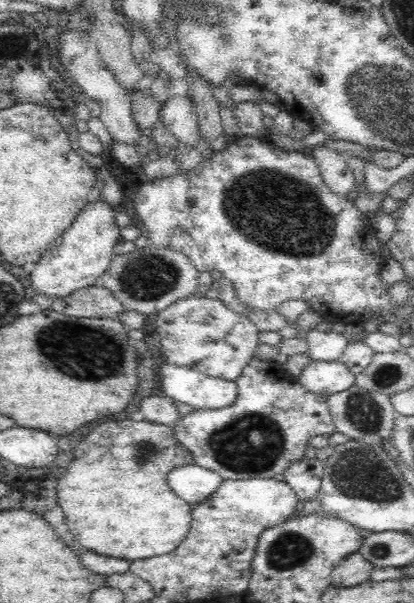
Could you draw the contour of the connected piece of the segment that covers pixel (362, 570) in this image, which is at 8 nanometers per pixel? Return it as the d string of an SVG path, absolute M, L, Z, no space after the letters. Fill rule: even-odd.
M356 551L340 559L331 571L330 583L334 587L356 587L358 583L364 583L370 578L373 567L374 565L362 557L361 551Z

